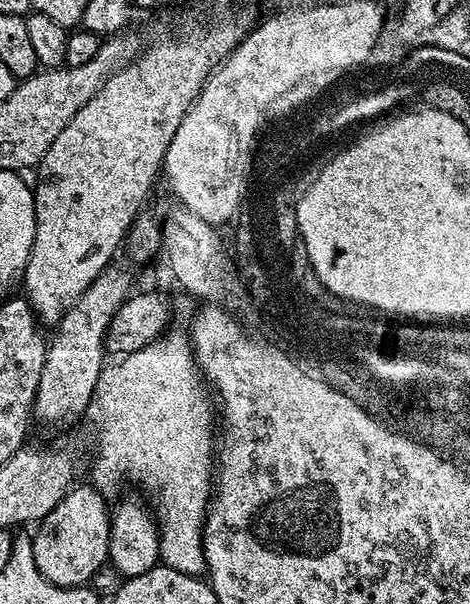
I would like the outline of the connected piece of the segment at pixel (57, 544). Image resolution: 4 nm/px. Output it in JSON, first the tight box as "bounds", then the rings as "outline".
{"bounds":[32,485,112,587],"outline":[[[76,485],[69,489],[62,497],[62,501],[58,501],[58,505],[54,505],[54,509],[50,509],[46,518],[40,520],[32,535],[32,556],[34,565],[38,565],[38,573],[42,573],[42,577],[46,577],[46,581],[59,587],[85,586],[94,577],[95,571],[103,563],[108,562],[108,538],[112,532],[110,507],[108,511],[103,497],[100,496],[103,494],[95,486],[87,486]]]}

